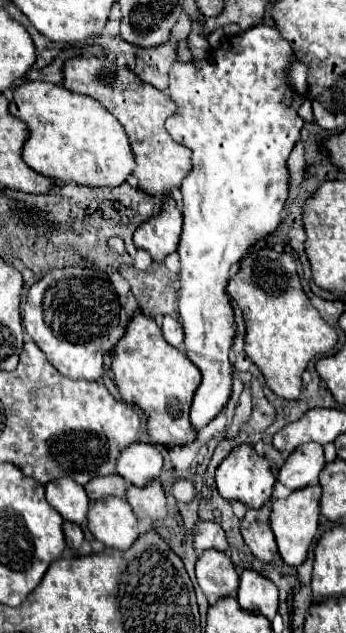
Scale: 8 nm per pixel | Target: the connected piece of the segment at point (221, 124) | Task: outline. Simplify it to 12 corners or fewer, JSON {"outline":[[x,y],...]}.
{"outline":[[259,23],[175,61],[179,317],[203,381],[229,401],[229,269],[271,235],[303,101],[293,49]]}

